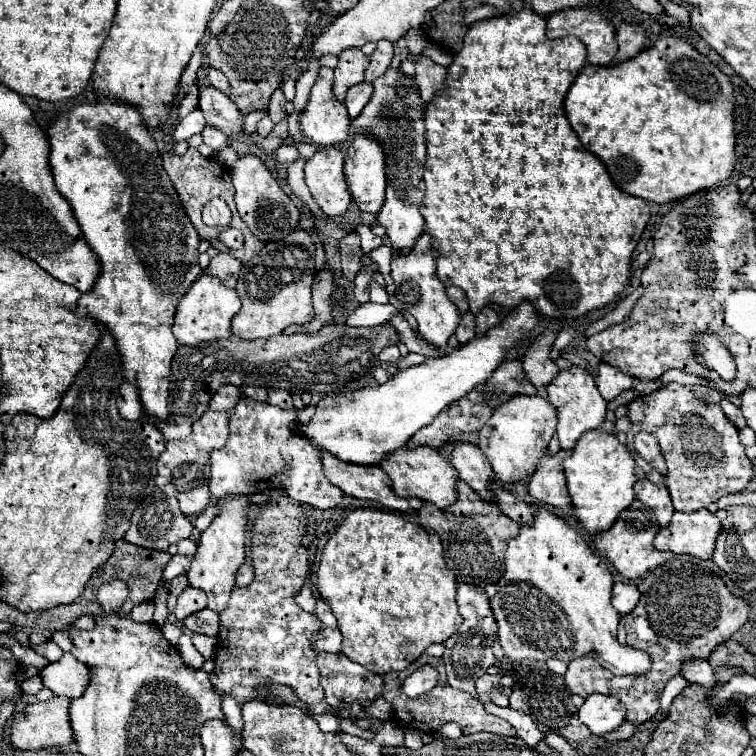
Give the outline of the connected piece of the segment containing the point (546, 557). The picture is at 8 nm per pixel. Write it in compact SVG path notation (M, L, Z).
M535 507L535 513L537 517L533 525L521 527L521 533L509 541L505 575L497 583L497 595L491 599L491 609L499 625L497 633L505 655L515 661L531 657L539 661L561 659L563 663L591 655L613 675L645 675L651 669L649 655L617 641L617 625L621 615L611 605L613 575L605 559L595 555L573 527L569 527L563 519L553 517L545 507Z

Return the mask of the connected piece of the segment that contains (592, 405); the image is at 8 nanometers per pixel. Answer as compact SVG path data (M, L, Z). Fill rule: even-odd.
M573 367L571 371L559 371L557 377L547 387L547 399L557 409L557 437L561 449L573 449L577 439L589 431L599 429L605 421L607 401L599 395L593 377L583 367Z

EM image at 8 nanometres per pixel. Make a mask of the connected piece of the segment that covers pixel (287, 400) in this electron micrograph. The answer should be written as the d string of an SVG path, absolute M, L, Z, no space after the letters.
M279 389L269 391L269 403L271 405L277 405L281 409L295 409L293 407L293 401L291 401L291 395L285 393L285 391L279 391Z

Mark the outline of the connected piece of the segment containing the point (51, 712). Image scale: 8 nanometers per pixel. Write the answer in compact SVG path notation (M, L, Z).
M53 697L45 703L33 703L17 713L9 727L11 743L17 749L45 749L53 745L71 745L69 699Z

